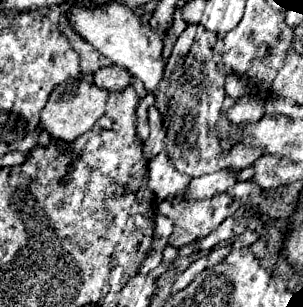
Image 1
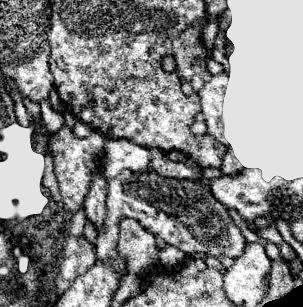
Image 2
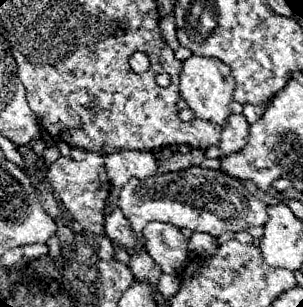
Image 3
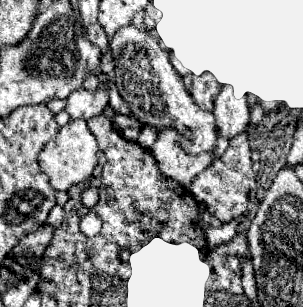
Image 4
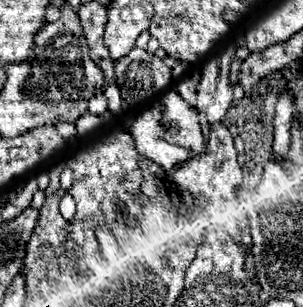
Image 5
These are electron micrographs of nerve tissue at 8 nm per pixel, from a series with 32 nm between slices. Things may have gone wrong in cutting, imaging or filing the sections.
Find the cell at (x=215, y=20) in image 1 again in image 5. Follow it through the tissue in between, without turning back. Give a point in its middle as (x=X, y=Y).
(x=130, y=13)

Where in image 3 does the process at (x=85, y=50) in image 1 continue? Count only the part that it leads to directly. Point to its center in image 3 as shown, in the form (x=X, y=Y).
(x=252, y=113)

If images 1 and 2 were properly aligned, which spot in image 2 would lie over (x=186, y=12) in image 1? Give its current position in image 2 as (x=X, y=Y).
(x=260, y=250)

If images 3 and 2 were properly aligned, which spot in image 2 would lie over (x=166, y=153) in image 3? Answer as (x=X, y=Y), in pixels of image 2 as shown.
(x=166, y=158)

